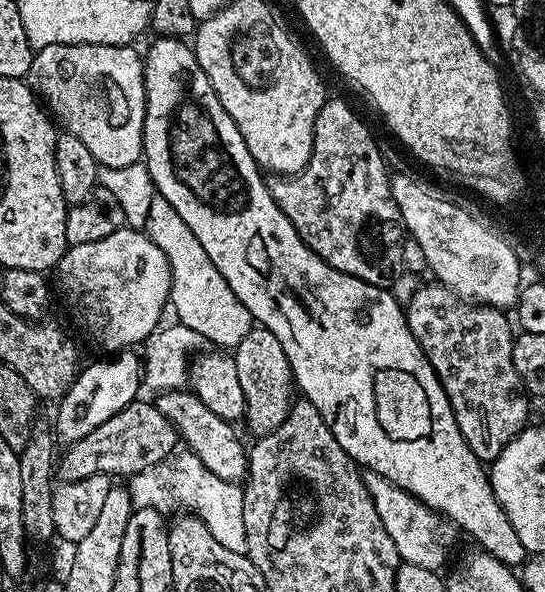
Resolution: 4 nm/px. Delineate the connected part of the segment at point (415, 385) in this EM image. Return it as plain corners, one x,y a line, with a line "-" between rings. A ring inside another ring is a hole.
156,36
154,40
155,42
148,47
147,53
145,49
143,57
143,78
145,79
145,99
147,102
145,103
145,123
143,124
142,160
147,166
156,194
167,200
174,211
181,215
181,219
189,225
189,229
197,237
197,243
201,243
201,247
212,259
214,267
217,267
217,271
232,288
237,299
251,312
254,320
262,328
273,331
273,335
277,335
277,343
281,343
281,347
289,359
291,375
298,392
300,389
303,392
300,394
306,400
311,401
313,407
317,407
321,419
326,425
331,426
337,443
341,443
341,447
351,456
351,460
355,462
356,466
389,479
397,487
401,487
406,493
413,495
421,503
425,503
433,511
437,511
447,518
462,532
464,529
475,540
472,542
478,548
497,559
501,559
503,565
522,566
525,560
525,550
517,539
517,531
513,531
513,523
509,523
509,515
505,515
494,491
491,490
491,479
484,462
478,461
473,455
473,451
469,451
469,443
465,443
465,439
457,427
453,407
449,403
429,359
421,351
413,331
409,331
404,306
394,297
390,288
365,283
353,275
345,275
341,271
329,267
329,263
325,263
304,243
301,235
297,235
297,229
293,227
293,223
289,223
285,211
281,211
281,207
277,207
273,195
267,189
264,174
253,159
253,155
249,155
249,147
245,147
245,139
241,139
241,131
237,131
237,123
233,123
233,119
229,119
229,111
225,111
225,107
221,107
221,99
217,99
217,91
213,91
213,87
209,83
209,75
205,75
205,71
201,71
201,63
197,63
194,48
186,40
178,37

